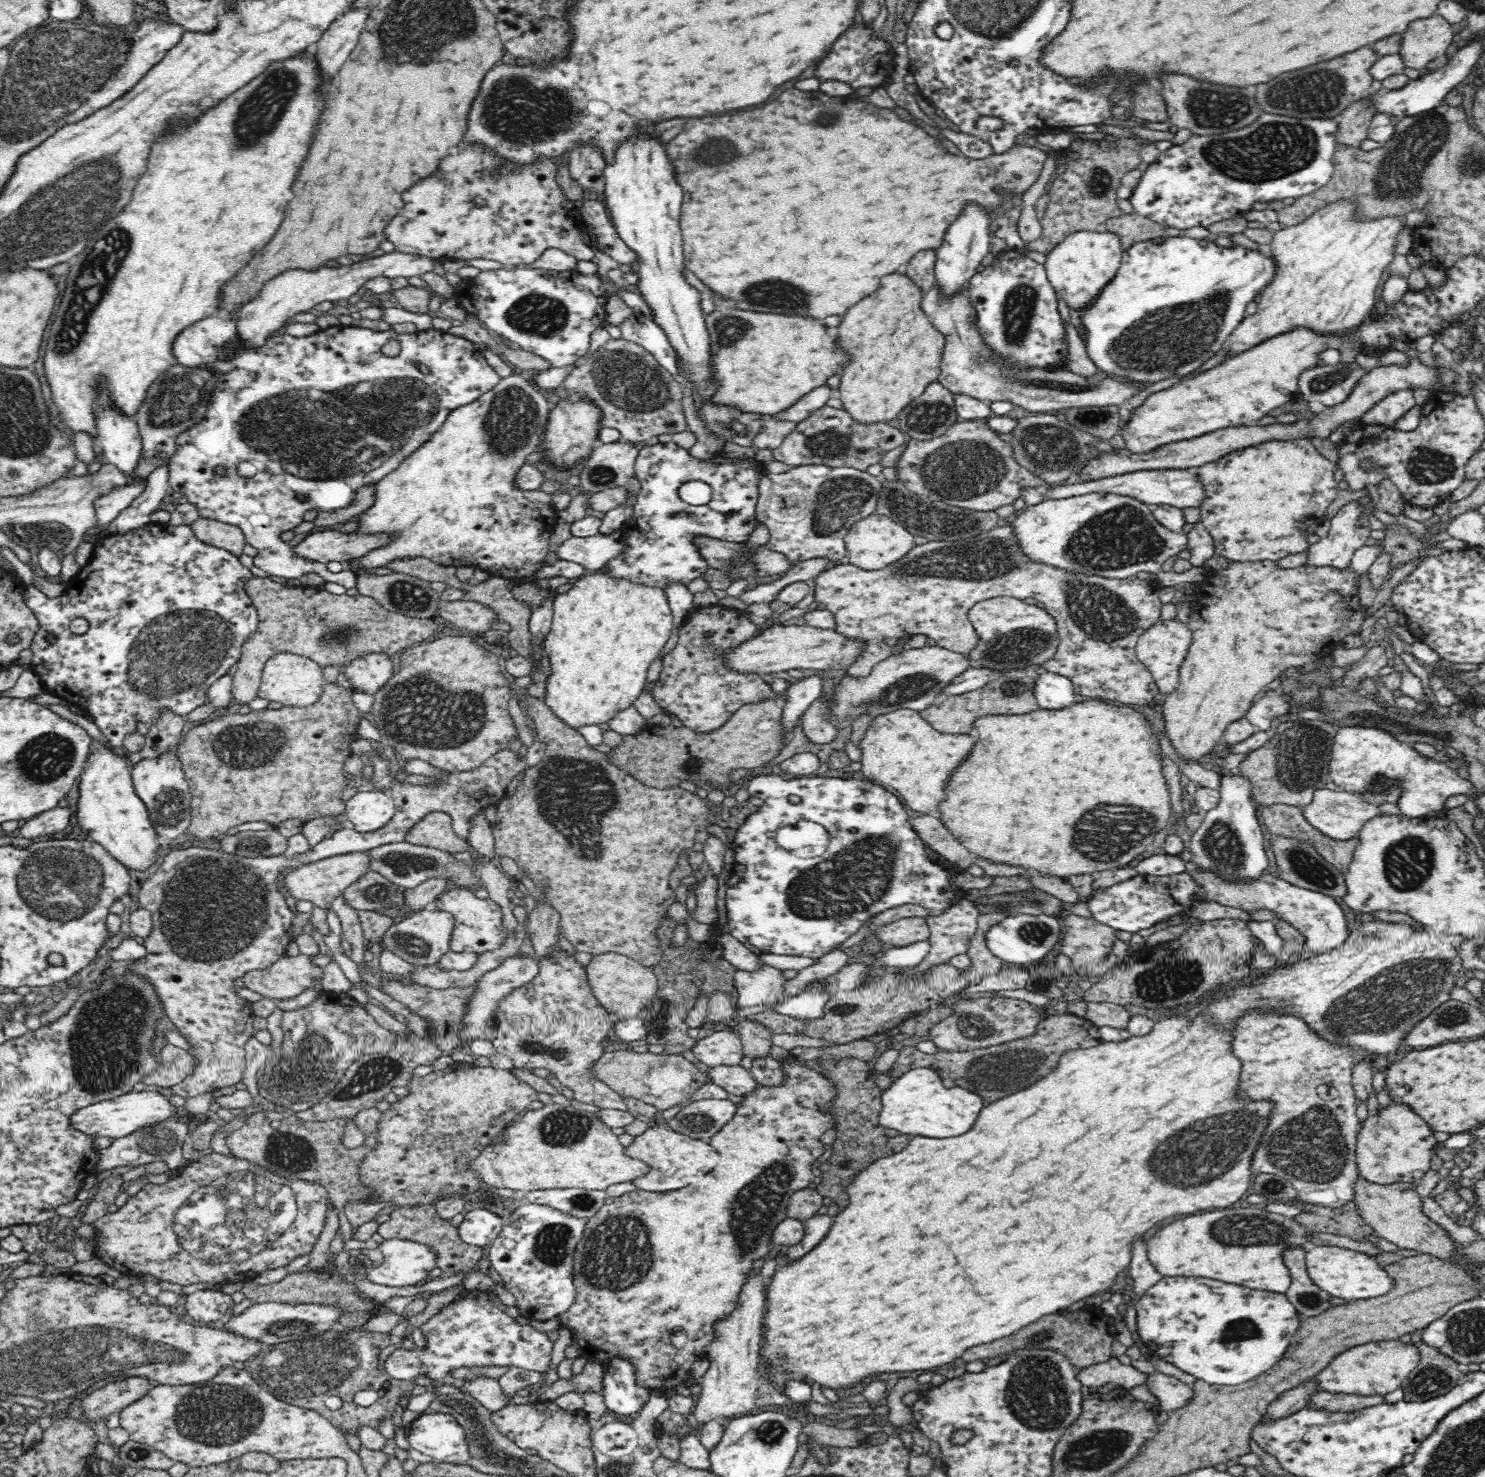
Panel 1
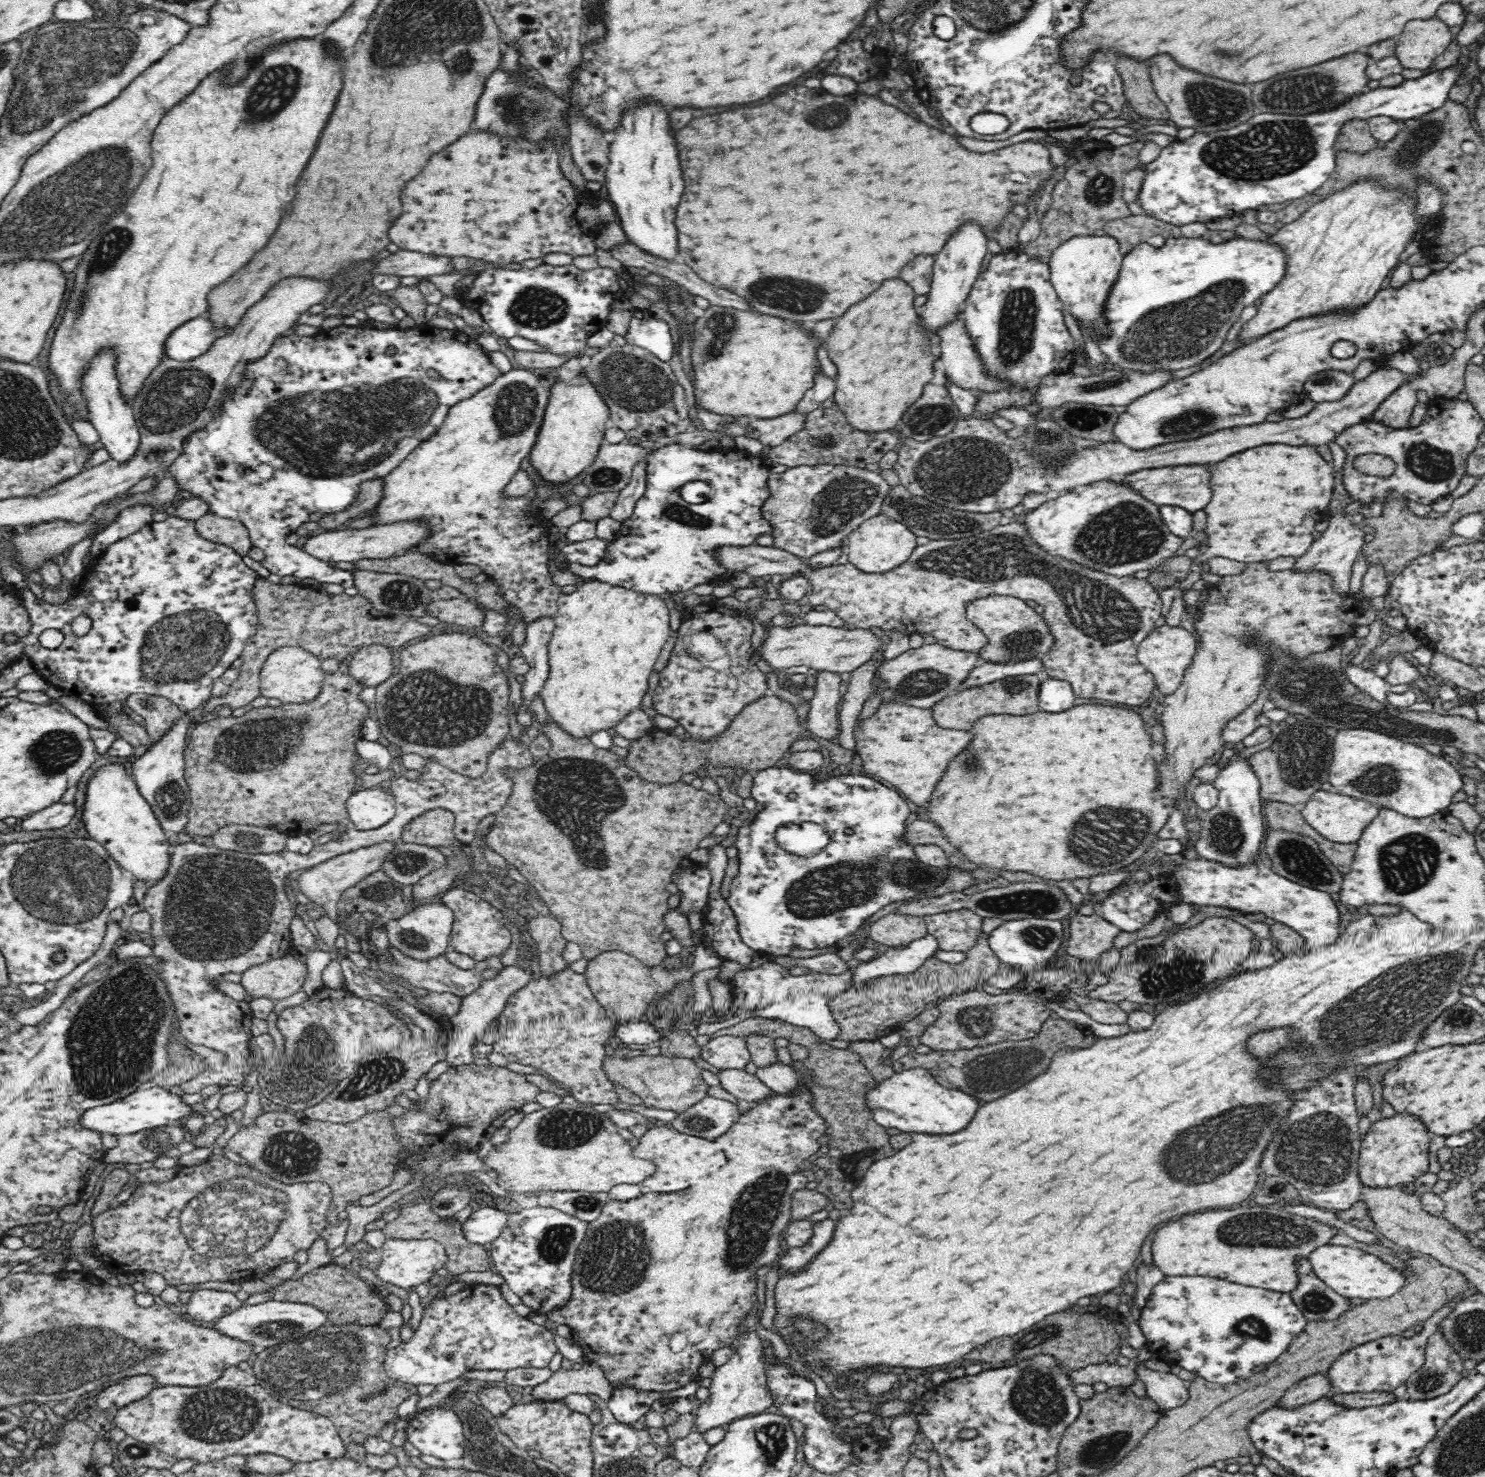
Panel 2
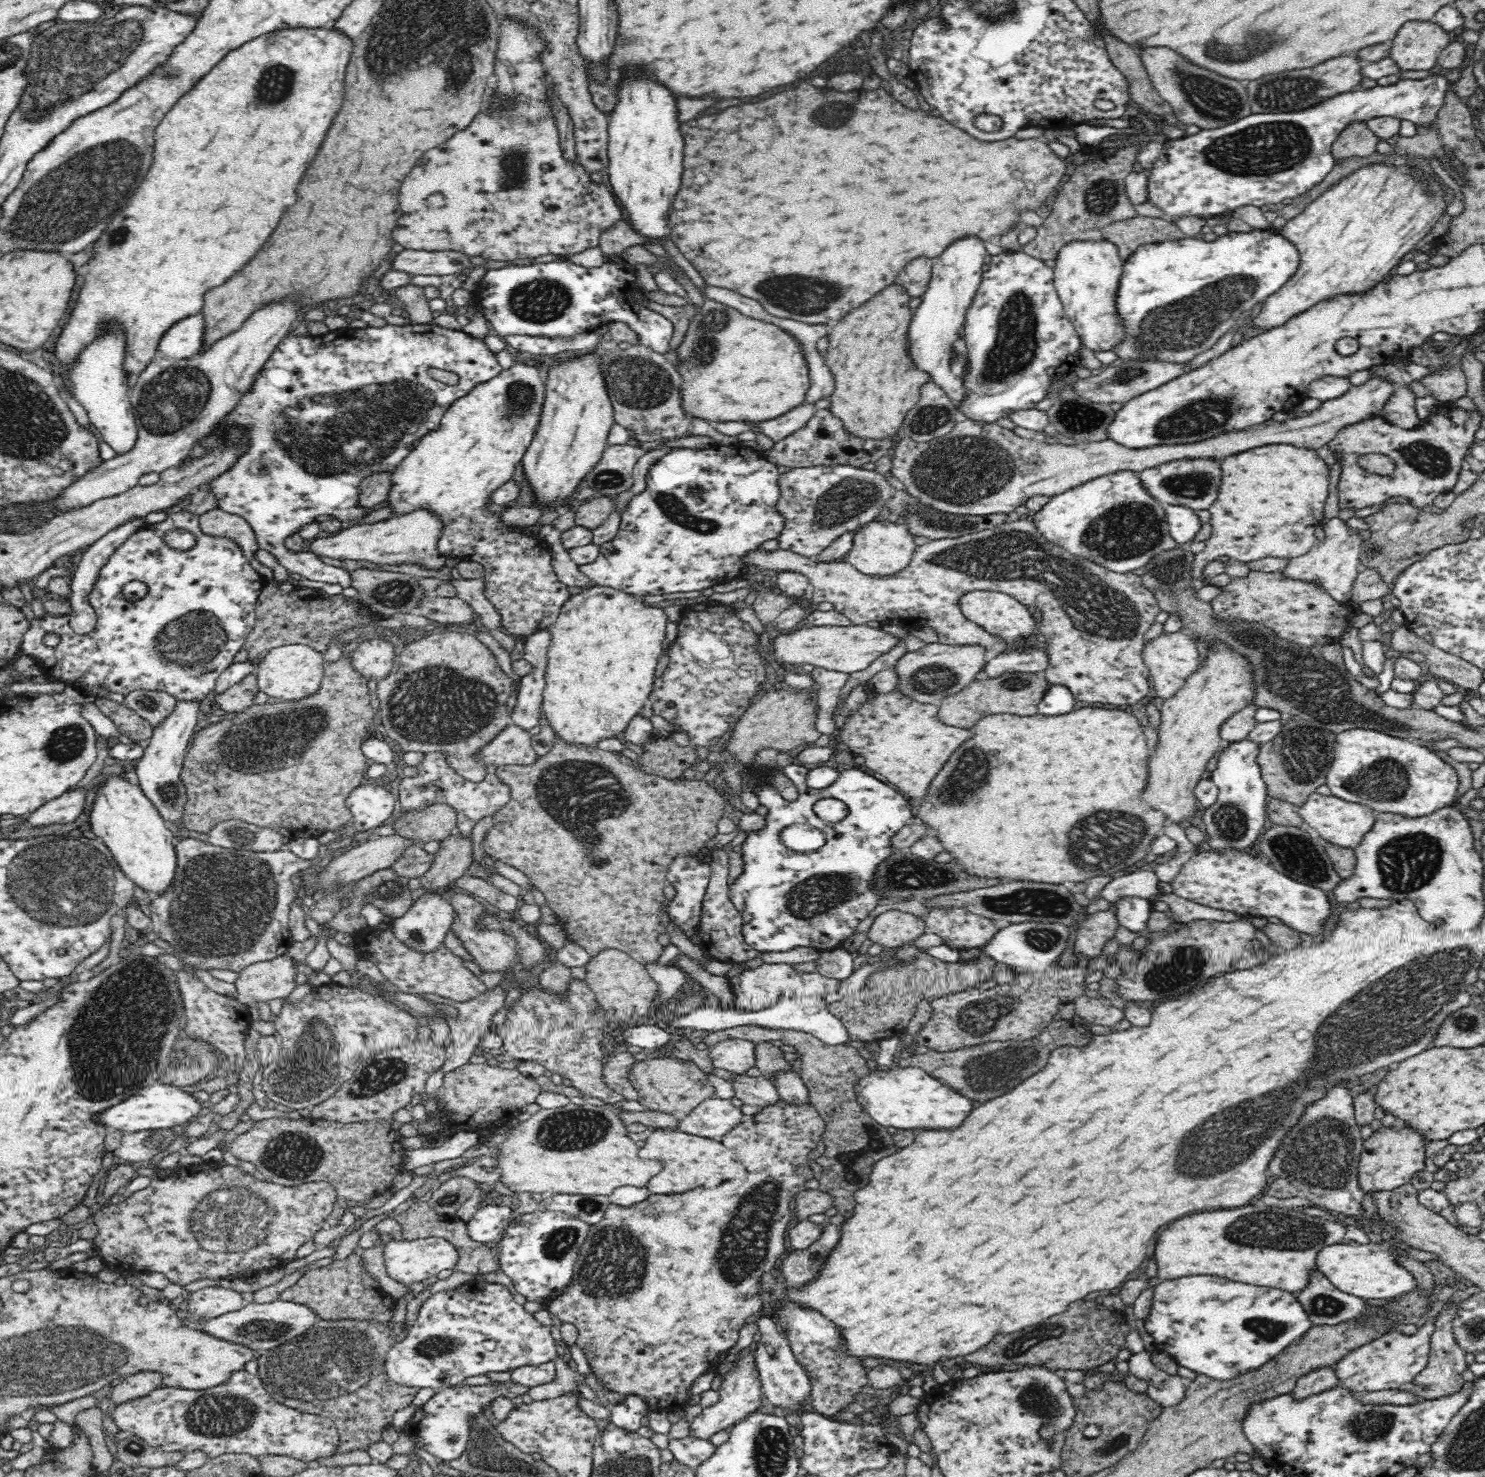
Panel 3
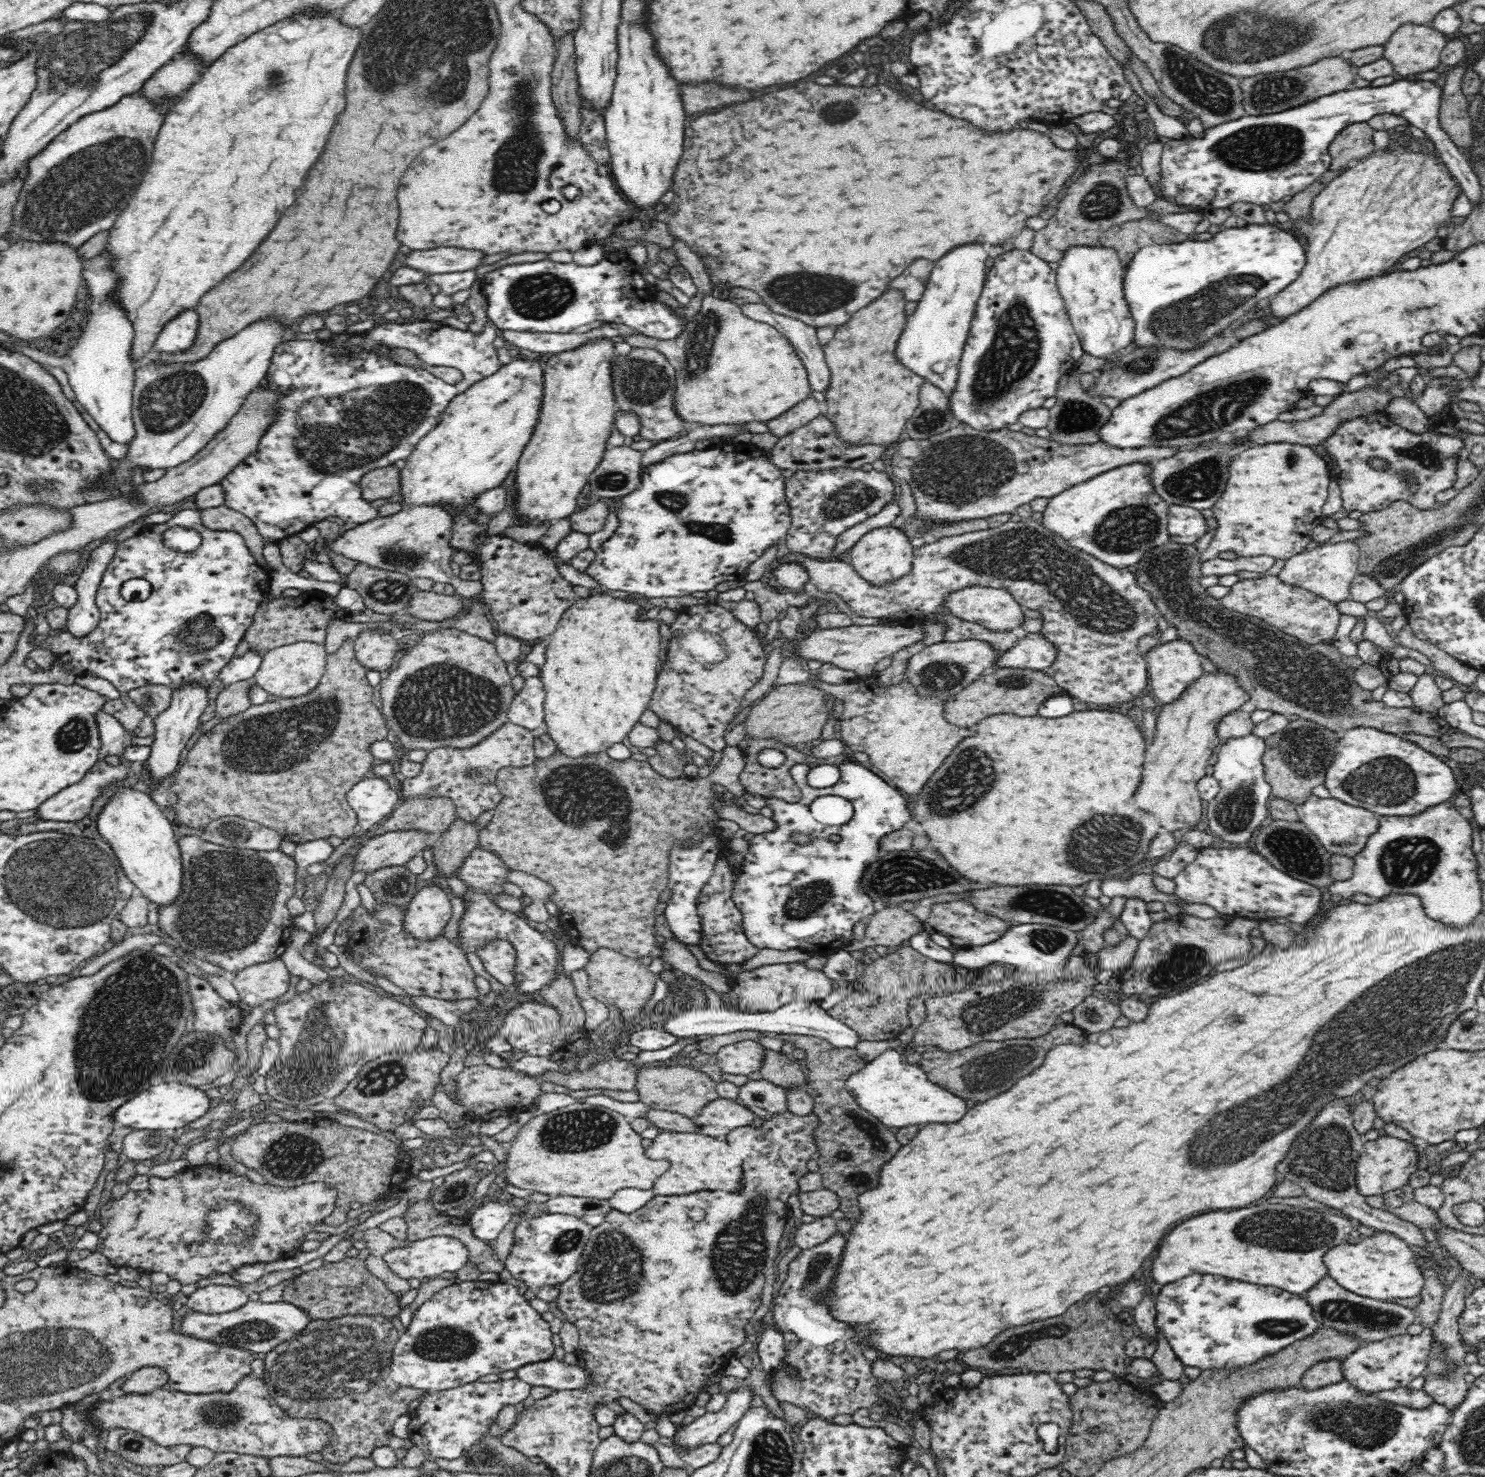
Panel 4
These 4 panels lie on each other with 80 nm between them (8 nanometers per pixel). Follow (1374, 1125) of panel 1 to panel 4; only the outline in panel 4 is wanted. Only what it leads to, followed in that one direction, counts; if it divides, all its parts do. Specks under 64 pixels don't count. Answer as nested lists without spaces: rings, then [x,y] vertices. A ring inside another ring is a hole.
[[[1380,1135],[1372,1141],[1365,1140],[1364,1150],[1357,1162],[1356,1182],[1365,1197],[1382,1195],[1409,1184],[1410,1175],[1418,1170],[1419,1153],[1415,1144],[1391,1135]]]

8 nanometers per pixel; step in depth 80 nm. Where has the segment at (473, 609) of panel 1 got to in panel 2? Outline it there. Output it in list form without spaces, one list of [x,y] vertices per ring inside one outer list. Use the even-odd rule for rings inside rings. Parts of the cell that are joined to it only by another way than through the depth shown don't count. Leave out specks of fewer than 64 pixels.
[[[436,598],[436,601],[428,605],[427,614],[439,618],[442,624],[467,626],[480,633],[485,619],[483,610],[484,607],[480,603],[464,598],[450,600]]]

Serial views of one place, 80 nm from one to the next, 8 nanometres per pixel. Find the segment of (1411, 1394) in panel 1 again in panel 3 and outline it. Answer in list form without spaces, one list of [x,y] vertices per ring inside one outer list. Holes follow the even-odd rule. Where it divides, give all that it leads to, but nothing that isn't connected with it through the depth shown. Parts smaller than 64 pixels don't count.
[[[1457,1307],[1444,1309],[1435,1320],[1435,1331],[1430,1342],[1430,1352],[1428,1352],[1428,1365],[1425,1370],[1422,1370],[1421,1374],[1418,1374],[1412,1380],[1414,1389],[1410,1392],[1415,1394],[1417,1401],[1424,1399],[1433,1400],[1442,1398],[1442,1396],[1449,1396],[1460,1390],[1462,1384],[1465,1382],[1462,1374],[1469,1367],[1464,1359],[1466,1358],[1466,1353],[1462,1352],[1456,1344],[1456,1339],[1452,1335],[1452,1327],[1450,1327],[1450,1322],[1452,1322],[1456,1310]]]

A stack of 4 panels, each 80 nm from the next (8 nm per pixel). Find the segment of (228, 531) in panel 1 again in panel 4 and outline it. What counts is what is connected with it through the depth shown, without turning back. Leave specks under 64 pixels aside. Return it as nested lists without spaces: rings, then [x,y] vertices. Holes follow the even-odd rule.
[[[224,505],[204,509],[201,512],[202,525],[212,531],[232,531],[238,534],[250,550],[250,555],[258,565],[266,568],[263,550],[265,548],[262,536],[256,525],[245,514],[236,512]]]

